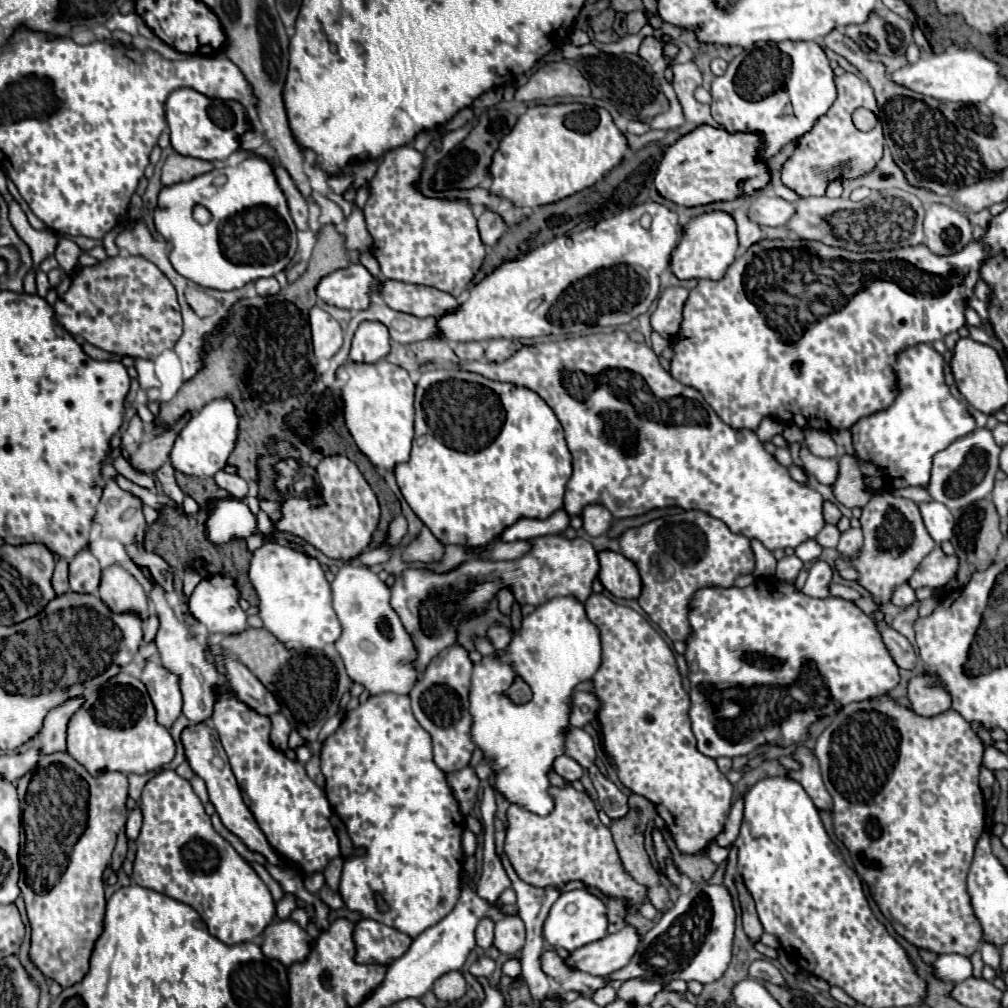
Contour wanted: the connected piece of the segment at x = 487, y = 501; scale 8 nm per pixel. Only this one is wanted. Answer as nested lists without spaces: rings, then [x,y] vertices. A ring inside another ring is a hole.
[[[434,368],[434,370],[422,372],[422,376],[418,380],[418,394],[414,400],[414,410],[416,410],[416,434],[412,440],[412,454],[410,454],[408,462],[394,466],[394,474],[396,474],[398,488],[404,496],[404,500],[408,502],[408,506],[414,510],[414,514],[430,528],[430,532],[440,542],[456,544],[456,546],[486,546],[486,542],[492,542],[494,538],[498,538],[498,534],[502,534],[502,530],[506,526],[510,526],[510,522],[516,522],[518,518],[548,518],[550,514],[554,514],[556,510],[562,508],[564,488],[572,474],[572,456],[566,446],[564,430],[562,430],[556,414],[532,390],[526,390],[526,388],[520,388],[514,384],[506,384],[506,382],[494,382],[480,374],[464,372],[458,368]]]

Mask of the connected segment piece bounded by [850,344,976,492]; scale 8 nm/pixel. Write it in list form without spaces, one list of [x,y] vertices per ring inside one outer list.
[[[918,344],[898,354],[896,372],[898,372],[898,390],[900,392],[894,404],[888,410],[876,412],[860,420],[860,424],[854,424],[850,428],[854,448],[856,448],[856,460],[860,460],[862,474],[872,492],[890,492],[894,488],[904,488],[904,486],[926,486],[926,482],[930,480],[932,456],[938,450],[944,450],[946,446],[950,446],[950,442],[954,442],[956,438],[976,428],[976,422],[968,410],[968,404],[962,400],[956,400],[944,380],[942,354],[938,354],[930,344]]]

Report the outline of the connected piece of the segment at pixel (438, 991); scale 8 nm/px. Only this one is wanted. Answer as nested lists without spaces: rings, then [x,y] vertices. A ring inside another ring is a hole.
[[[448,972],[434,982],[432,990],[442,1002],[456,1002],[466,994],[466,980],[460,972]]]

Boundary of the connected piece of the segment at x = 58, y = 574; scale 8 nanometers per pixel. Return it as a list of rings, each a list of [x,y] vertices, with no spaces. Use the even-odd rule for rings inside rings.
[[[60,558],[56,562],[56,570],[54,570],[54,576],[52,576],[52,588],[58,596],[68,592],[68,562],[64,558]]]

